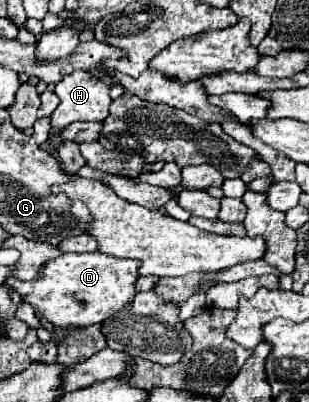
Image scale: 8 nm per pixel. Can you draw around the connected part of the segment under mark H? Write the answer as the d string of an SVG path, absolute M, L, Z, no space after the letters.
M87 71L65 75L57 83L55 95L59 97L59 107L51 115L55 131L75 121L103 121L109 115L109 85L93 79Z

